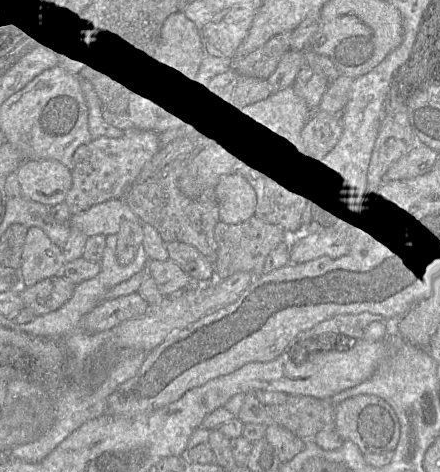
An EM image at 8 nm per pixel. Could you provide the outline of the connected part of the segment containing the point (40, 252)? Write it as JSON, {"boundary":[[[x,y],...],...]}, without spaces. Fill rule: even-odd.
{"boundary":[[[41,228],[27,229],[20,265],[26,287],[60,274],[65,263],[62,249]]]}

